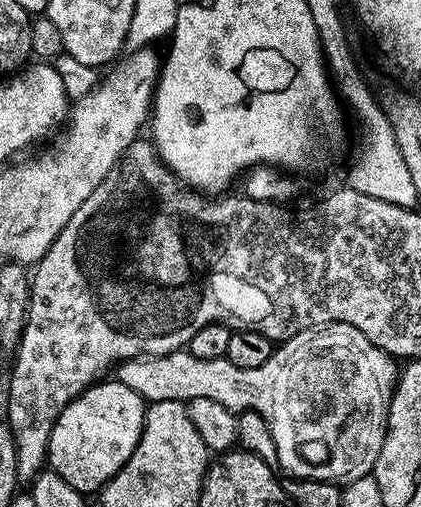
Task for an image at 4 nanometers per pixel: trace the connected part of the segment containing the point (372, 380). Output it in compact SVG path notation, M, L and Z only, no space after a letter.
M327 323L324 327L310 327L301 333L297 333L292 339L282 340L272 350L269 361L265 361L265 365L257 365L257 369L237 369L237 365L233 365L226 357L214 359L213 361L201 361L201 357L193 357L185 349L180 349L171 351L168 355L128 359L114 368L113 375L118 382L129 385L129 389L133 389L133 393L137 393L148 404L157 401L173 401L174 399L186 401L197 397L209 397L213 401L221 401L221 405L225 405L229 410L236 413L245 411L261 413L261 417L265 417L265 421L269 425L269 433L275 442L278 466L280 468L283 466L288 471L286 473L288 476L297 479L316 479L322 483L346 485L372 474L375 470L377 453L381 453L381 445L385 441L385 433L387 432L391 394L395 392L395 384L399 382L400 368L395 367L395 363L397 364L396 356L389 354L388 351L381 349L377 345L373 345L373 341L369 341L369 337L365 337L365 333L361 333L361 329L353 329L353 325L348 323Z

